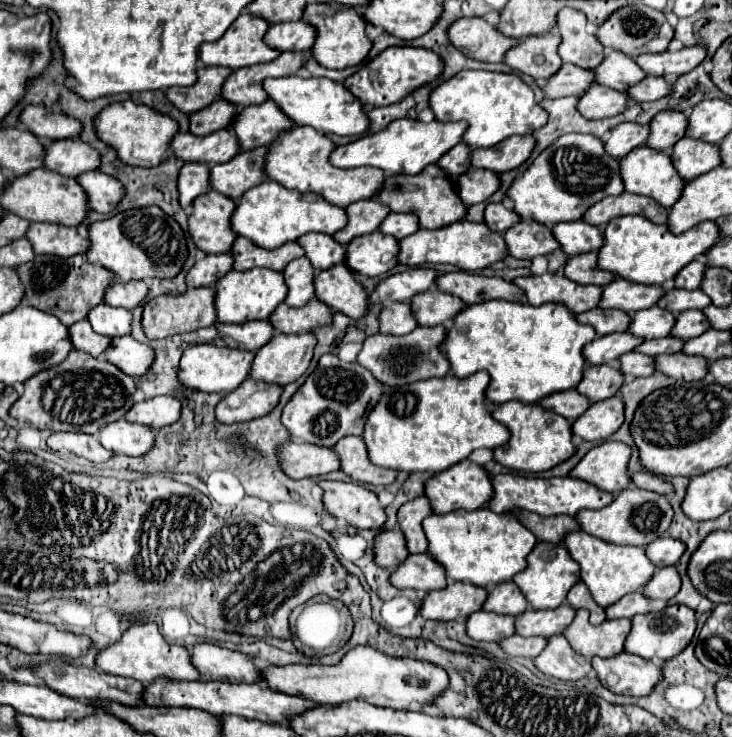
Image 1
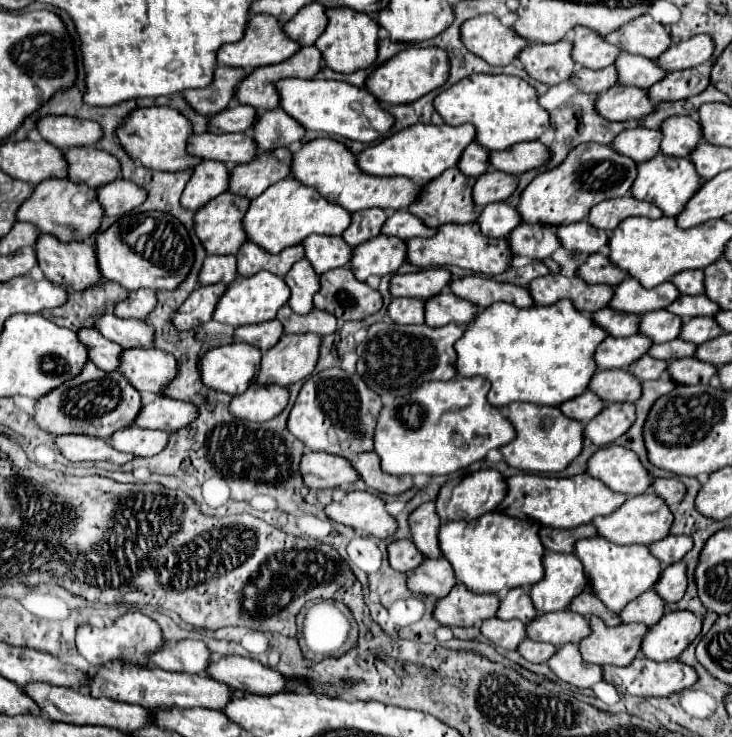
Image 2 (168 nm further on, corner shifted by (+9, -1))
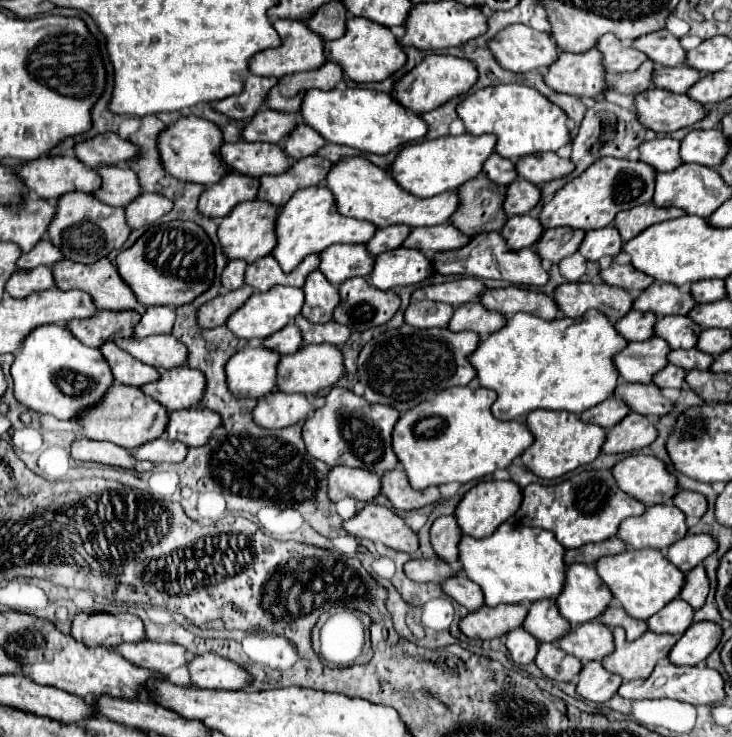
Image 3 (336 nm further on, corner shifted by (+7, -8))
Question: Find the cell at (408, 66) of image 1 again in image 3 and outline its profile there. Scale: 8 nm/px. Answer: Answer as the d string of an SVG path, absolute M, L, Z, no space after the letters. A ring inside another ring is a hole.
M429 54L421 60L421 64L417 64L411 72L403 74L395 86L391 96L409 112L415 114L423 114L429 110L439 108L441 104L445 104L449 98L459 96L463 92L467 92L477 80L477 70L475 64L463 58L455 58L455 56L439 56L439 54Z

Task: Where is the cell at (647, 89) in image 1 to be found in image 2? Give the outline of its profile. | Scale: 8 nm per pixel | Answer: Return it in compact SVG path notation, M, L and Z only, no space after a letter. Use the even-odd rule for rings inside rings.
M683 69L669 73L663 81L659 81L659 85L653 85L649 93L651 93L651 101L655 103L679 101L699 95L703 89L707 89L709 83L711 83L709 75L703 75L697 69Z

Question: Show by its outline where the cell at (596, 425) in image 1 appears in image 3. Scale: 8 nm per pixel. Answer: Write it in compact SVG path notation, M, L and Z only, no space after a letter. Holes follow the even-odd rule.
M631 412L619 424L607 430L605 444L601 446L603 454L623 454L651 444L657 438L653 418Z

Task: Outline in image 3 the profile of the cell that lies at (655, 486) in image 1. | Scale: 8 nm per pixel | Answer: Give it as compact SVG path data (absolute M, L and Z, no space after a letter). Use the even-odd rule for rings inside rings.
M679 490L673 496L673 504L683 512L686 516L686 524L688 527L694 526L707 510L707 500L703 494L691 492L691 490Z

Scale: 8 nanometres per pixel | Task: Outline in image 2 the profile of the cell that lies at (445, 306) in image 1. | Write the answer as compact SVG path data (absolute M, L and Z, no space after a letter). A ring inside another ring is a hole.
M449 289L427 299L425 305L427 305L425 323L431 327L443 327L447 323L469 325L477 315L477 307L471 301L453 295Z

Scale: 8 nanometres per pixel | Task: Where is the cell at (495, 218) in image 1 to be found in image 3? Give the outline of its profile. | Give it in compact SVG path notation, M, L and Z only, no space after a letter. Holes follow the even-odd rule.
M521 214L521 216L509 216L505 226L499 230L501 236L505 236L509 248L529 248L537 242L537 238L543 232L543 226L539 224L539 220Z

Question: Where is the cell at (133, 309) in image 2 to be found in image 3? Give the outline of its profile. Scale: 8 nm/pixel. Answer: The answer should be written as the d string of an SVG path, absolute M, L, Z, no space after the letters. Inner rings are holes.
M147 306L145 316L137 322L135 336L145 338L151 334L169 334L175 322L175 310L169 306Z

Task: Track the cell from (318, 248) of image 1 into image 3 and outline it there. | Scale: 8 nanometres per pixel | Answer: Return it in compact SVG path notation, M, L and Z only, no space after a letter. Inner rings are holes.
M335 244L333 248L325 248L319 256L319 270L333 286L355 276L367 276L375 260L375 256L371 256L361 244Z

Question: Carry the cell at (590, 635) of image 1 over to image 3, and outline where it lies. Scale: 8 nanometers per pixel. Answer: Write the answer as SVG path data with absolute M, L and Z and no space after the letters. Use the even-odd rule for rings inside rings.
M613 628L615 650L601 660L603 668L619 674L625 682L635 678L649 678L655 664L665 658L671 646L677 642L671 634L645 632L641 638L629 642L623 628Z

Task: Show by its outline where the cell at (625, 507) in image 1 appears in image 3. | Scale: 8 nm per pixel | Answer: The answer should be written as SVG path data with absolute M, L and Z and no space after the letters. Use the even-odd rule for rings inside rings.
M671 502L649 506L641 516L631 516L621 522L617 536L627 544L627 548L655 548L665 550L673 542L687 534L685 514Z

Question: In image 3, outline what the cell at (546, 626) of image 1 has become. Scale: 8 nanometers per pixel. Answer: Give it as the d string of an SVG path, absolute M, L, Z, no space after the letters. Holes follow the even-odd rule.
M591 620L571 628L567 636L561 636L561 640L557 640L557 646L567 654L579 658L581 662L601 660L603 656L613 652L611 628L601 624L599 620Z

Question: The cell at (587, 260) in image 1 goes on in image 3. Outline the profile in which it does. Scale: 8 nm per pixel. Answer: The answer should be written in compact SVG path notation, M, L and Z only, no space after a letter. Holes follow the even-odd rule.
M611 264L609 268L601 270L599 276L601 276L601 280L605 284L609 284L609 286L621 286L627 292L633 292L633 294L643 292L643 288L647 288L653 282L651 276L645 276L643 272L635 270L631 264L627 264L627 266Z

